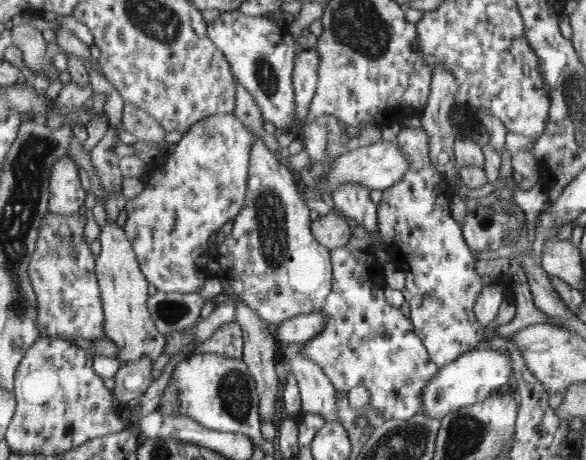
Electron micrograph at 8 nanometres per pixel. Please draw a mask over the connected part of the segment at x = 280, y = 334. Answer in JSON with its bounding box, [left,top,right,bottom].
[274,311,327,344]

